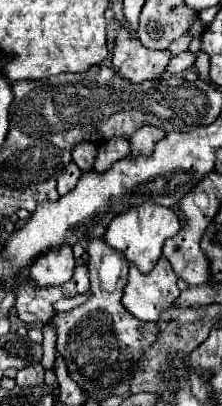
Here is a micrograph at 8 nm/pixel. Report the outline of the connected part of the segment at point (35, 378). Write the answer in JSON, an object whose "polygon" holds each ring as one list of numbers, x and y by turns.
{"polygon":[[32,362,32,366,26,366,24,370,18,370,16,374,18,386,34,386,44,382,44,368,40,362]]}

